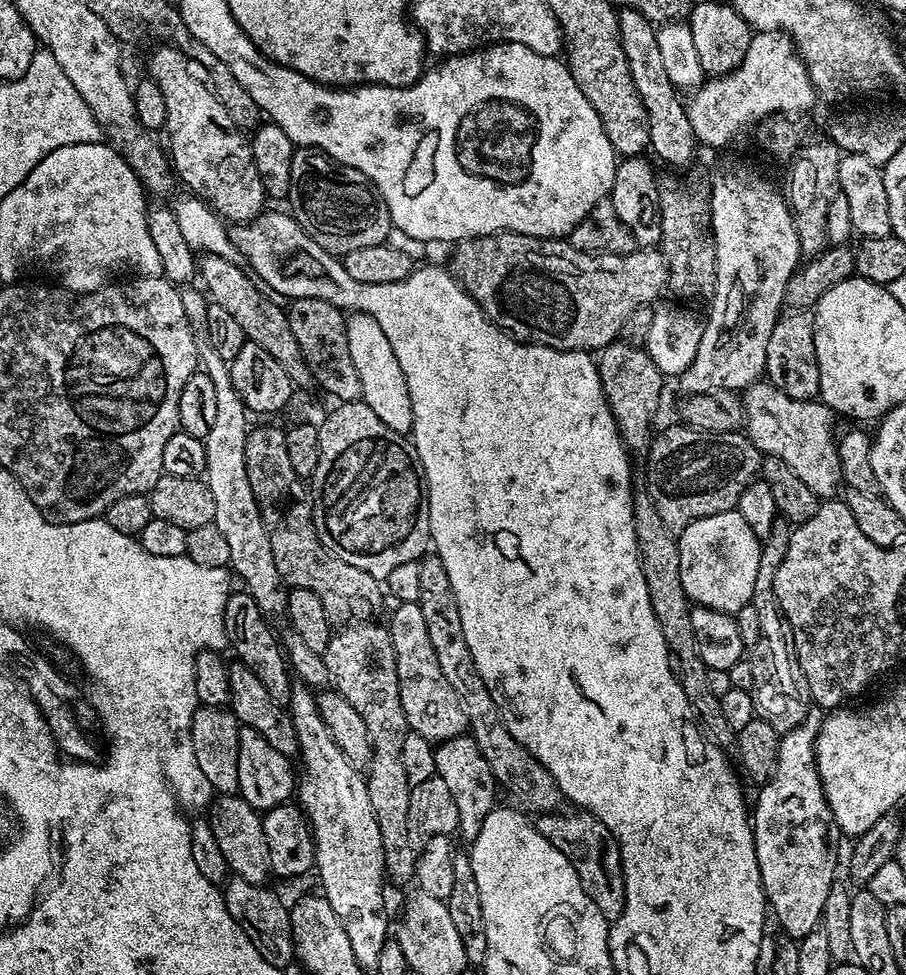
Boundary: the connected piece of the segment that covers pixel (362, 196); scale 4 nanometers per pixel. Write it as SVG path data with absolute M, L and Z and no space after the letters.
M297 147L291 160L290 212L322 250L342 258L363 247L385 243L392 232L389 208L380 192L356 167L338 163L315 148Z

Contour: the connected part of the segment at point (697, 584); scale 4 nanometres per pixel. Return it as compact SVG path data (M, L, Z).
M739 509L724 510L692 521L677 537L679 577L693 605L735 615L754 598L761 541L747 515Z

